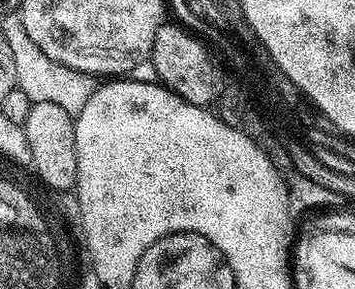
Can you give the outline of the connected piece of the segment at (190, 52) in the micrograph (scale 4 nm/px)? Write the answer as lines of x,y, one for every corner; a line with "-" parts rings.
166,22
159,26
155,34
151,59
157,71
158,81
179,98
183,98
189,104
213,106
216,105
223,89
223,81
221,82
221,76
217,73
205,46
207,47
206,41
194,35
188,27
177,22

